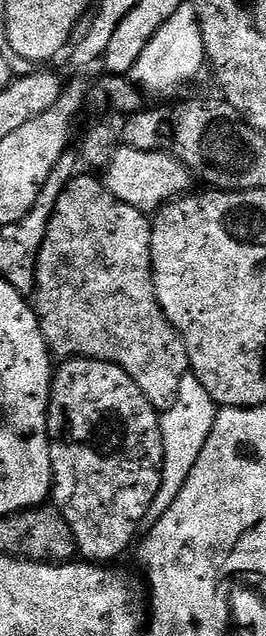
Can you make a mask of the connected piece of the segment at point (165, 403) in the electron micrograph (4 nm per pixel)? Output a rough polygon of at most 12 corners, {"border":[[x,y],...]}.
{"border":[[77,174],[37,257],[57,360],[123,369],[158,413],[189,374],[149,216]]}

